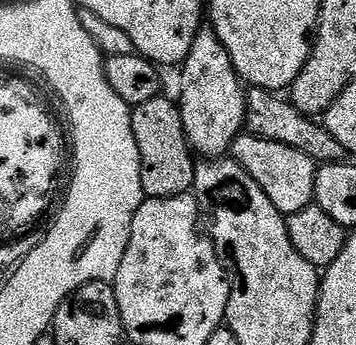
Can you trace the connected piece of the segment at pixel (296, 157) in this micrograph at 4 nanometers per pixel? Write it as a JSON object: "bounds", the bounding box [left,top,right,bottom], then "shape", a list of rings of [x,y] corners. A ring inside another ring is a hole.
{"bounds":[229,133,317,216],"shape":[[[241,133],[233,141],[229,152],[230,158],[261,185],[261,193],[273,201],[282,215],[289,216],[301,213],[315,201],[315,182],[317,181],[317,165],[301,149],[293,149],[289,145],[281,145],[277,141],[262,139],[250,133]]]}

